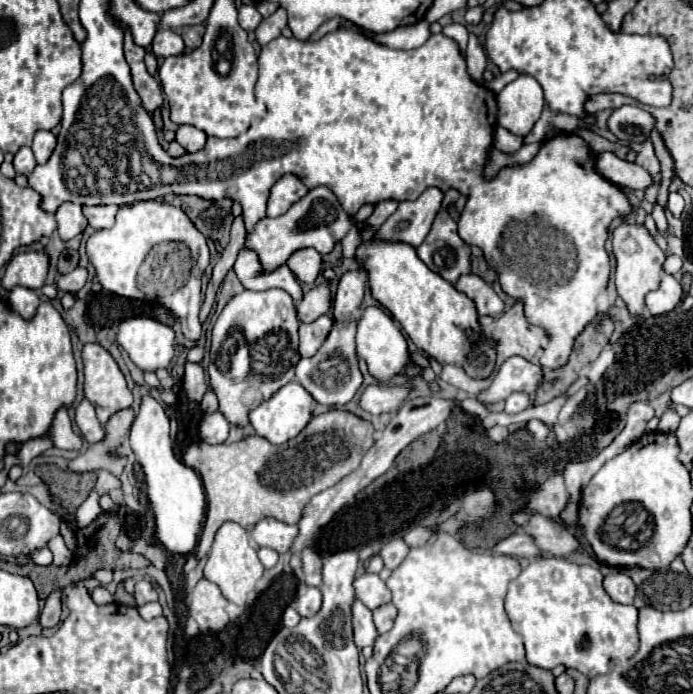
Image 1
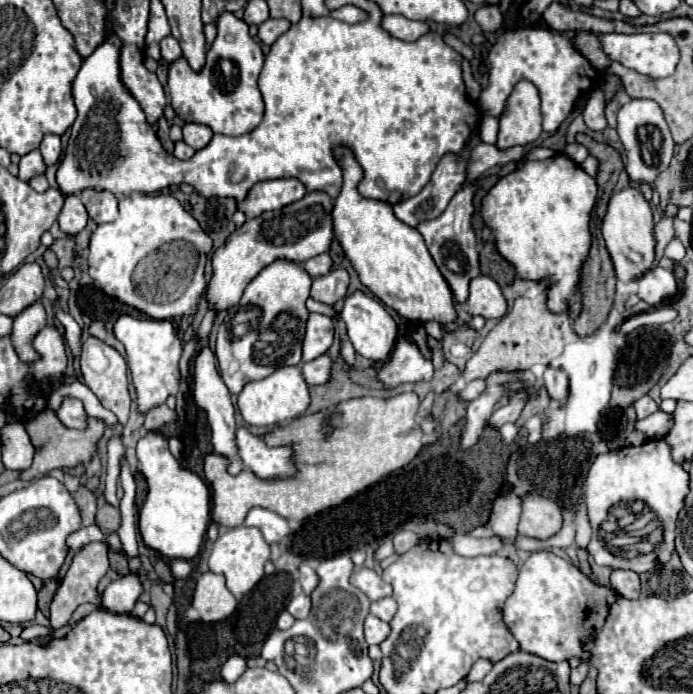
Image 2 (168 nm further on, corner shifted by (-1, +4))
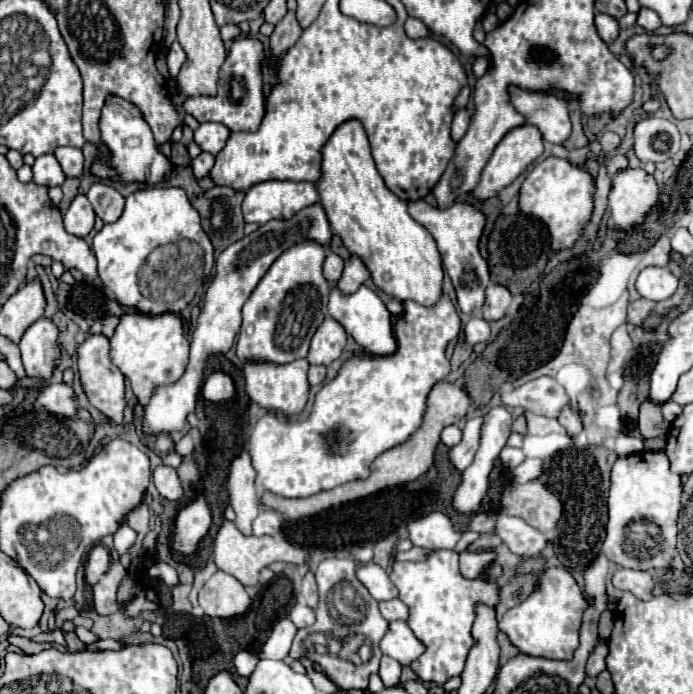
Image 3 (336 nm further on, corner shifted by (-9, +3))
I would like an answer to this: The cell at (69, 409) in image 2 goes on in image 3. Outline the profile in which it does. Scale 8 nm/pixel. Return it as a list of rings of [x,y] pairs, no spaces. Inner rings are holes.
[[[48,383],[42,387],[40,395],[38,395],[38,403],[54,413],[54,415],[62,415],[62,417],[70,417],[76,411],[76,401],[72,399],[74,389],[70,385],[64,383]]]

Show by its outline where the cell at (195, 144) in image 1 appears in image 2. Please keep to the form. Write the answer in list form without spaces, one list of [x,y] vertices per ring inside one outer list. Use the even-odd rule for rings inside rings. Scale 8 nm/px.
[[[186,124],[182,128],[182,132],[184,132],[184,142],[188,146],[192,146],[194,150],[204,148],[214,136],[214,132],[208,126],[202,126],[202,124]]]

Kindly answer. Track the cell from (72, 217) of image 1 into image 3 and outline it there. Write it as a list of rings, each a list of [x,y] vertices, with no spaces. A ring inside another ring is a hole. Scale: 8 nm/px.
[[[78,195],[64,213],[64,227],[76,237],[86,237],[94,227],[94,209],[86,195]]]

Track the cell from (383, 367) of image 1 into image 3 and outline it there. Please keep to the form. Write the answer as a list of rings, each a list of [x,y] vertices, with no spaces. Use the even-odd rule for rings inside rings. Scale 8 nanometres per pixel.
[[[362,285],[356,293],[342,293],[338,287],[332,287],[330,291],[330,301],[328,301],[328,313],[332,319],[336,319],[348,335],[354,337],[354,341],[364,347],[372,355],[392,355],[396,351],[396,339],[392,335],[392,317],[382,303],[382,299]]]

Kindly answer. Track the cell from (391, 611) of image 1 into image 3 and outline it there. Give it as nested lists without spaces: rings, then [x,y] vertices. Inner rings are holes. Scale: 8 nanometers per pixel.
[[[390,599],[390,601],[380,601],[380,613],[388,621],[406,621],[408,619],[408,607],[400,599]]]

